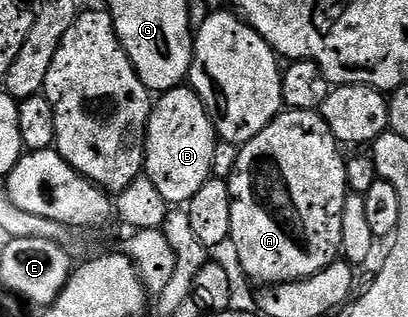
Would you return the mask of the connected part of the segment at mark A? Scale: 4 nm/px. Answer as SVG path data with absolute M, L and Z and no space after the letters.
M283 109L277 118L273 118L263 130L258 133L251 142L245 143L239 149L238 159L234 165L234 171L230 173L228 185L230 187L230 203L232 204L232 228L228 239L229 245L234 245L238 253L238 262L242 270L250 278L262 282L258 284L277 284L279 282L299 282L302 278L310 278L316 272L325 270L339 257L342 241L340 240L340 224L344 212L344 200L348 193L346 185L347 159L342 158L340 143L332 136L326 121L322 119L321 113L313 110L291 110Z

